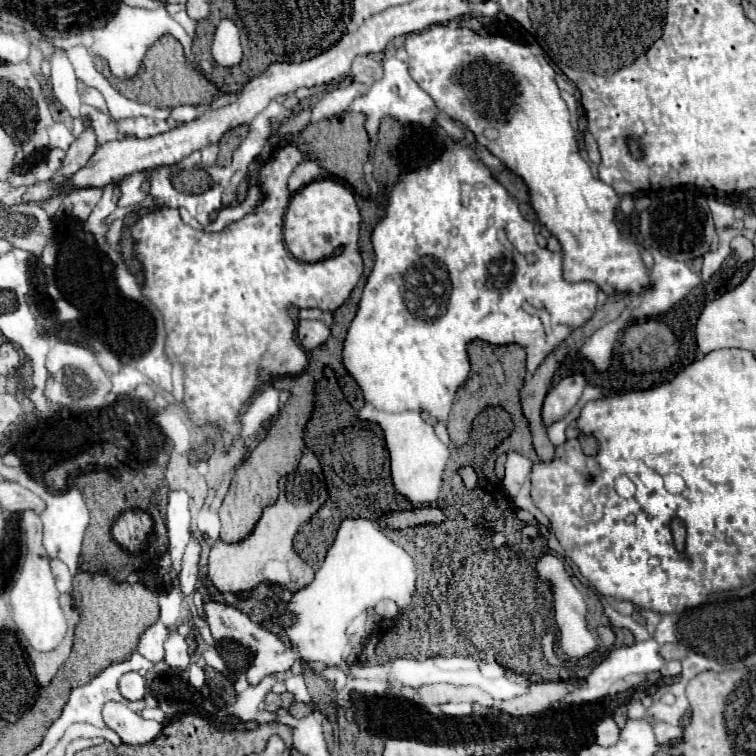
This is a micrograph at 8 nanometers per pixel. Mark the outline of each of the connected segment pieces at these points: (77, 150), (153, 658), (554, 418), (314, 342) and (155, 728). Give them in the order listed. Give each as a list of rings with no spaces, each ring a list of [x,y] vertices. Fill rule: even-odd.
[[[84,118],[84,122],[86,122],[86,130],[84,130],[84,132],[76,138],[76,142],[68,148],[66,158],[64,158],[64,162],[62,162],[62,168],[56,170],[54,176],[52,176],[52,180],[54,180],[56,184],[62,184],[68,176],[72,176],[76,170],[80,170],[80,168],[90,160],[90,156],[94,154],[94,150],[96,150],[96,146],[98,146],[96,134],[94,134],[88,118]]]
[[[156,622],[154,626],[150,626],[138,644],[138,652],[150,660],[150,662],[160,662],[164,660],[164,642],[168,638],[168,628],[162,622]]]
[[[574,374],[574,376],[566,376],[564,380],[560,380],[560,384],[556,384],[546,400],[544,400],[544,408],[542,408],[542,416],[544,416],[544,426],[548,428],[550,424],[562,420],[580,400],[582,390],[586,386],[586,380],[582,374]]]
[[[300,320],[296,328],[296,336],[298,336],[298,342],[304,346],[304,350],[310,352],[328,340],[330,328],[320,320]]]
[[[110,702],[104,706],[104,722],[120,736],[124,744],[130,746],[148,744],[162,732],[162,724],[146,720],[140,714],[132,712],[128,706],[118,702]]]

